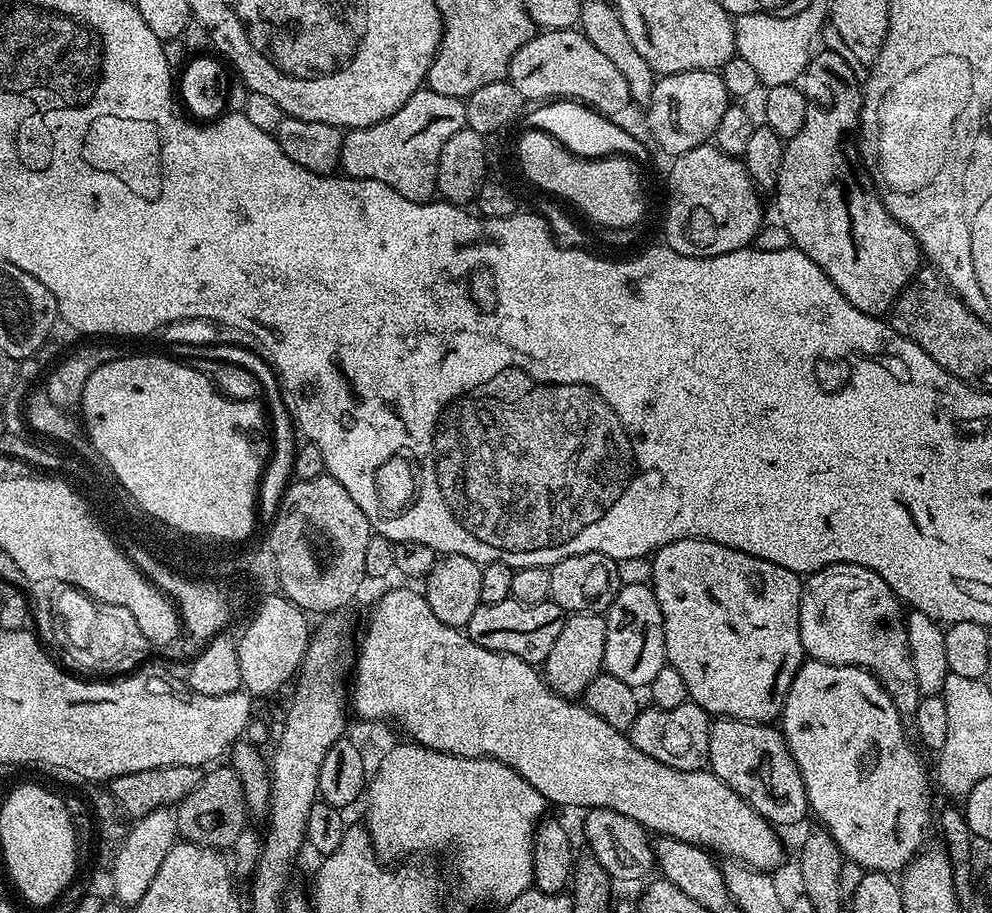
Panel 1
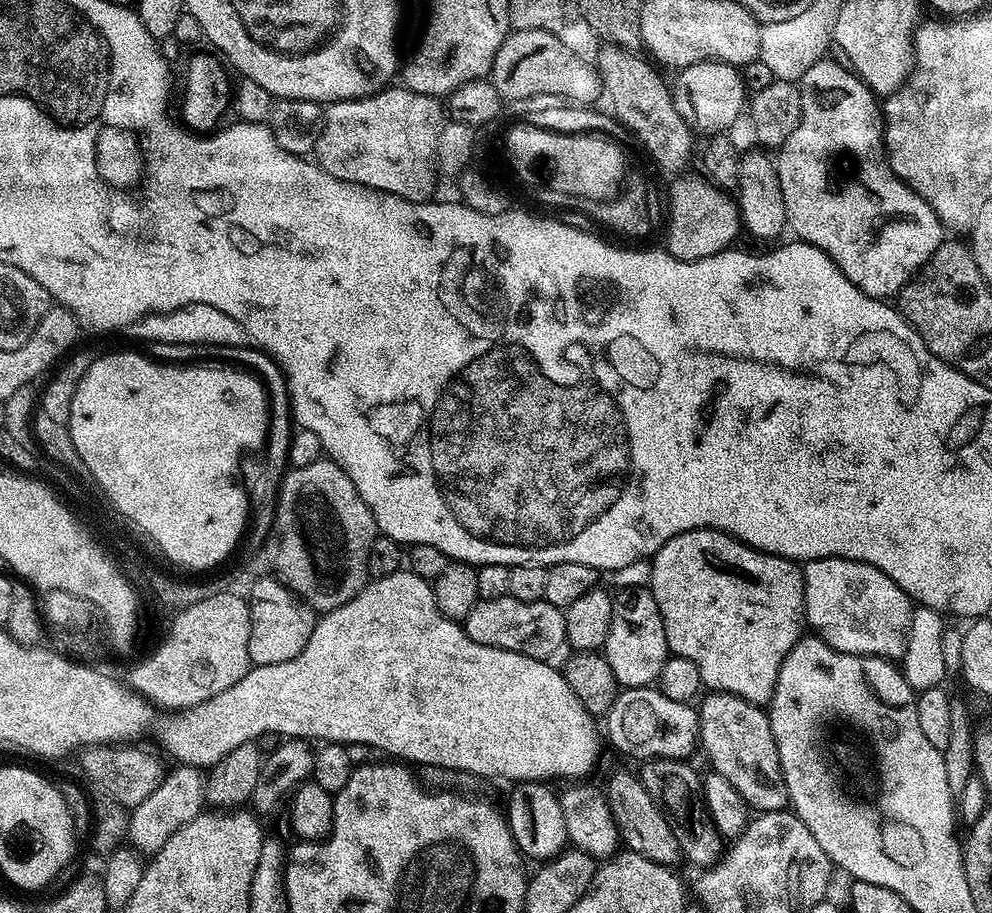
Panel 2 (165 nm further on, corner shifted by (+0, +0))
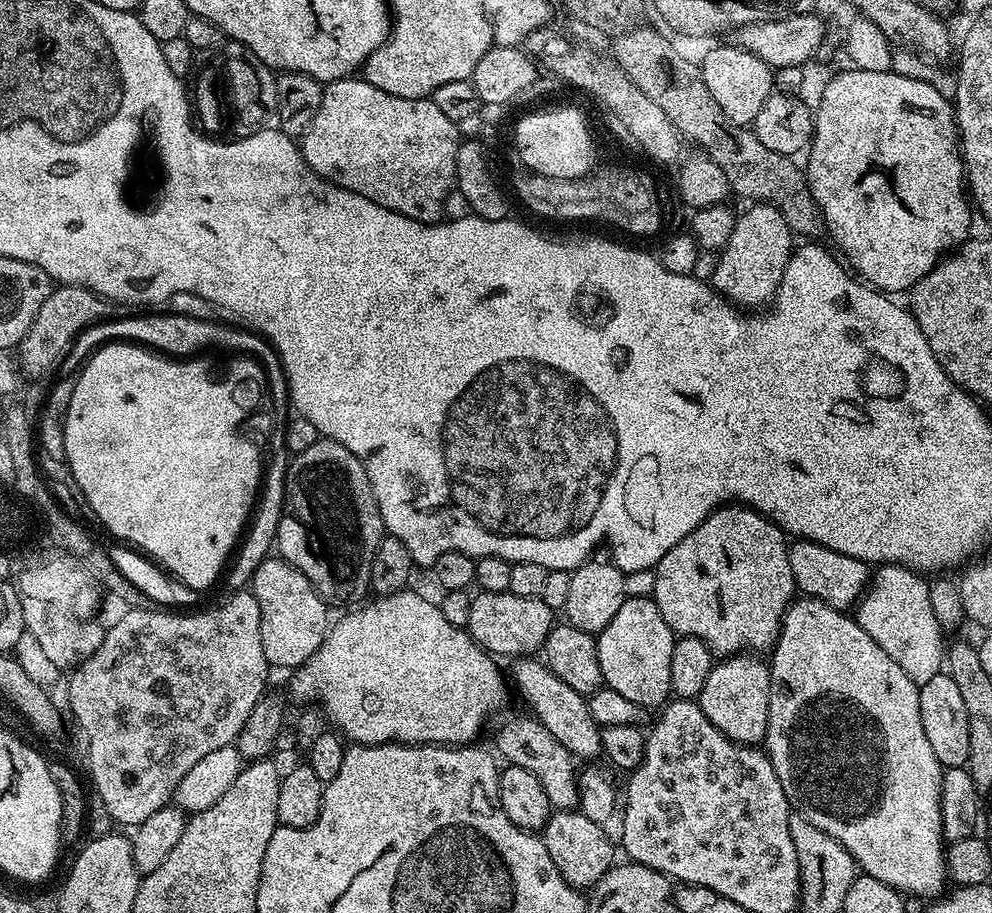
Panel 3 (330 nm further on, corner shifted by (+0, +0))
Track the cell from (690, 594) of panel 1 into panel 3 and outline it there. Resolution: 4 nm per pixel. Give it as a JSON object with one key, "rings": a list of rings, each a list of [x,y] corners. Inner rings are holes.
{"rings":[[[725,504],[697,528],[690,530],[678,546],[666,550],[654,569],[656,581],[651,597],[658,610],[662,610],[666,626],[670,626],[677,637],[698,638],[720,658],[744,654],[749,650],[756,654],[763,653],[763,648],[771,649],[780,639],[784,615],[798,592],[790,568],[789,545],[786,533],[770,518],[742,504]]]}

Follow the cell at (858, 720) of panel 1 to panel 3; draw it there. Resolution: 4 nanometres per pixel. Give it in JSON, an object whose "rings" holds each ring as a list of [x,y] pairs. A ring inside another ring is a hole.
{"rings":[[[796,598],[788,605],[784,622],[780,626],[780,639],[776,641],[772,654],[770,714],[763,743],[774,766],[774,774],[778,774],[782,790],[786,790],[789,804],[799,815],[806,818],[806,822],[818,826],[818,830],[830,834],[830,838],[840,843],[852,855],[857,869],[863,875],[878,878],[878,882],[886,882],[886,886],[895,888],[909,897],[910,895],[939,897],[945,891],[944,884],[949,883],[948,865],[944,863],[946,841],[940,817],[942,769],[938,758],[934,758],[934,750],[926,738],[926,730],[922,730],[919,687],[908,677],[906,670],[902,670],[902,666],[898,666],[898,662],[894,662],[894,658],[890,658],[890,654],[886,654],[886,650],[882,650],[882,646],[878,646],[878,642],[874,642],[874,638],[870,638],[870,634],[866,634],[866,630],[862,630],[860,623],[847,611],[816,599]]]}

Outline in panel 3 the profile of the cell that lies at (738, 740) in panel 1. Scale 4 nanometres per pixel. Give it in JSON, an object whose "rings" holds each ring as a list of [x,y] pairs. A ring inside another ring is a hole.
{"rings":[[[733,654],[713,663],[710,678],[702,686],[698,703],[702,714],[735,744],[759,745],[768,729],[772,669],[756,654]]]}

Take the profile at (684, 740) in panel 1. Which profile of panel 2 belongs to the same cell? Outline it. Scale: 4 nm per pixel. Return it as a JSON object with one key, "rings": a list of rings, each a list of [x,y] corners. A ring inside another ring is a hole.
{"rings":[[[659,687],[624,688],[617,691],[614,706],[610,706],[606,717],[608,723],[608,740],[624,756],[633,756],[636,762],[653,760],[656,757],[688,760],[692,751],[697,751],[700,739],[700,717],[692,704],[674,702],[674,698],[666,698]]]}

